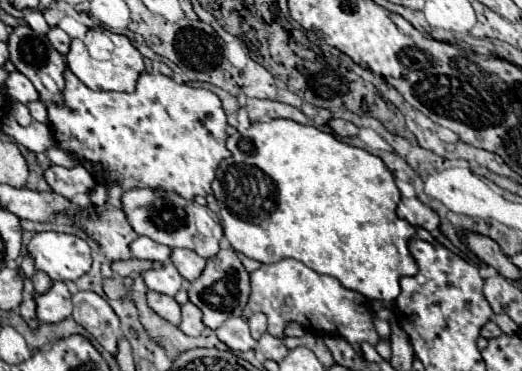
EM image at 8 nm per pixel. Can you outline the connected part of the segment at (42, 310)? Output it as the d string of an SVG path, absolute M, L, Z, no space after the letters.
M53 281L45 293L37 293L35 303L37 303L37 317L43 323L63 321L73 311L71 293L63 281Z

